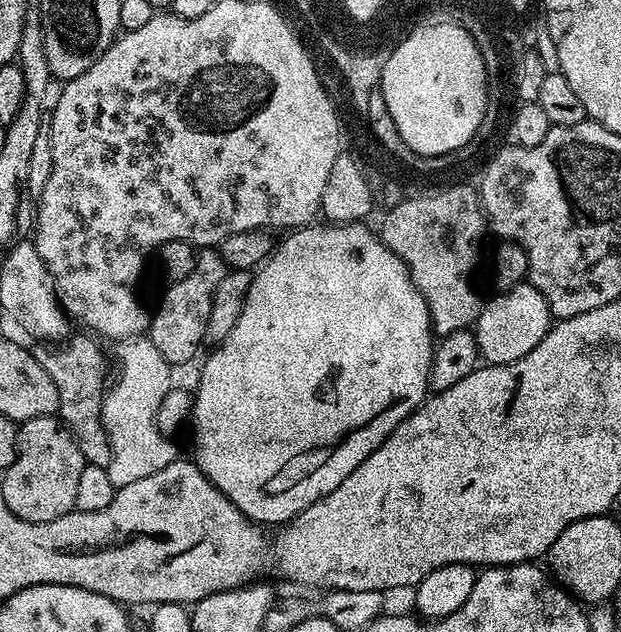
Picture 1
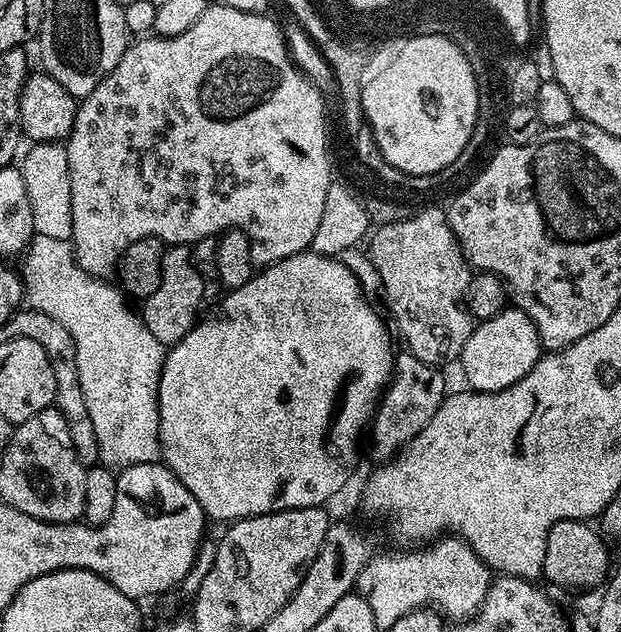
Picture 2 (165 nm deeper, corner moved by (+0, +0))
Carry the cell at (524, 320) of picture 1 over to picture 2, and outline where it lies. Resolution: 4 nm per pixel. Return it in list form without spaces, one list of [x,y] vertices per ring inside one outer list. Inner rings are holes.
[[[506,306],[494,318],[479,321],[473,327],[466,346],[460,352],[458,364],[464,367],[467,387],[473,392],[497,392],[514,386],[540,361],[542,345],[534,322],[521,308]]]

